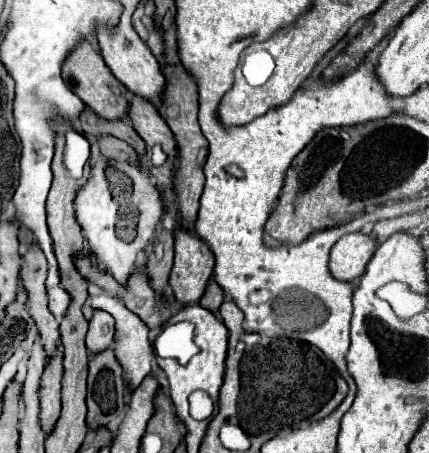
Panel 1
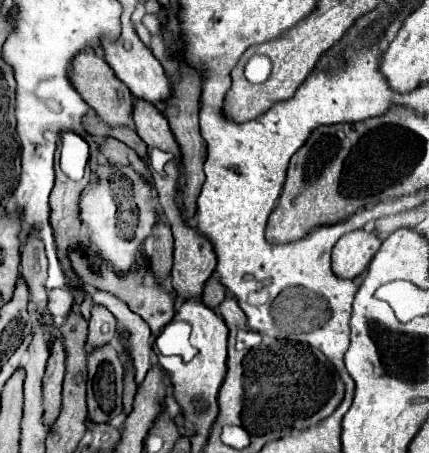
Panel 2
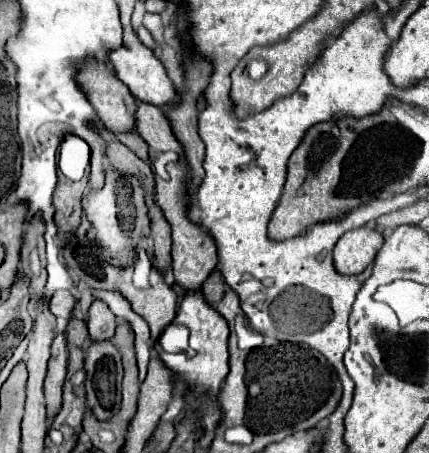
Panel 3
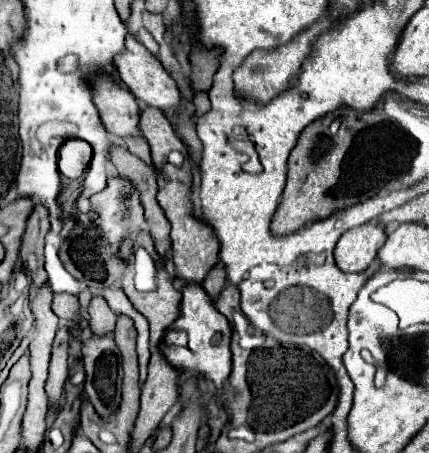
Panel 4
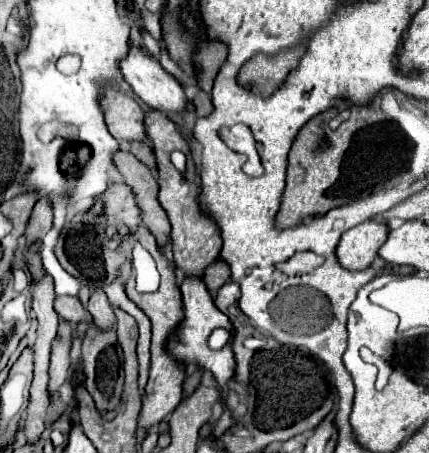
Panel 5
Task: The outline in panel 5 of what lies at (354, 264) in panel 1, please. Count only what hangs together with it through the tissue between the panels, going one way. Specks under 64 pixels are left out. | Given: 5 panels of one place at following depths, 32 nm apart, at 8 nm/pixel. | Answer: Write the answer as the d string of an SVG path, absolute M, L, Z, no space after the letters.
M372 218L350 228L340 238L340 244L336 248L338 262L348 270L368 268L374 262L378 248L386 242L386 236L388 226L380 218Z

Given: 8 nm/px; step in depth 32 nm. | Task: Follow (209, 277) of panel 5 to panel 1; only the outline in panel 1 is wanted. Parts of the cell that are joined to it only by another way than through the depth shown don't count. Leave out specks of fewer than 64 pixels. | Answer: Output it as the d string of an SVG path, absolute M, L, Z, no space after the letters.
M212 278L210 282L208 282L208 286L206 286L206 292L204 292L204 296L200 298L200 304L204 306L204 308L208 308L210 312L214 312L214 314L218 314L218 308L220 308L220 304L224 302L224 292L220 290L220 286L216 284L216 280Z

